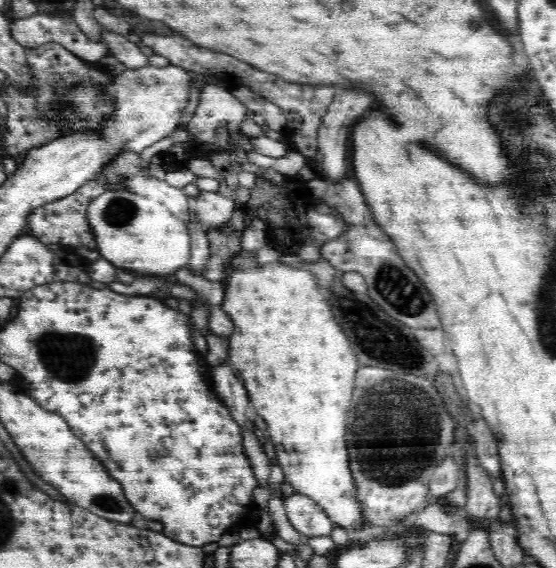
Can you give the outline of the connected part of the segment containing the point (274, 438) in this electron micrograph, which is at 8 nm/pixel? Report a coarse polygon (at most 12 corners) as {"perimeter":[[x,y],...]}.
{"perimeter":[[237,268],[227,362],[284,481],[363,531],[360,361],[311,272]]}

